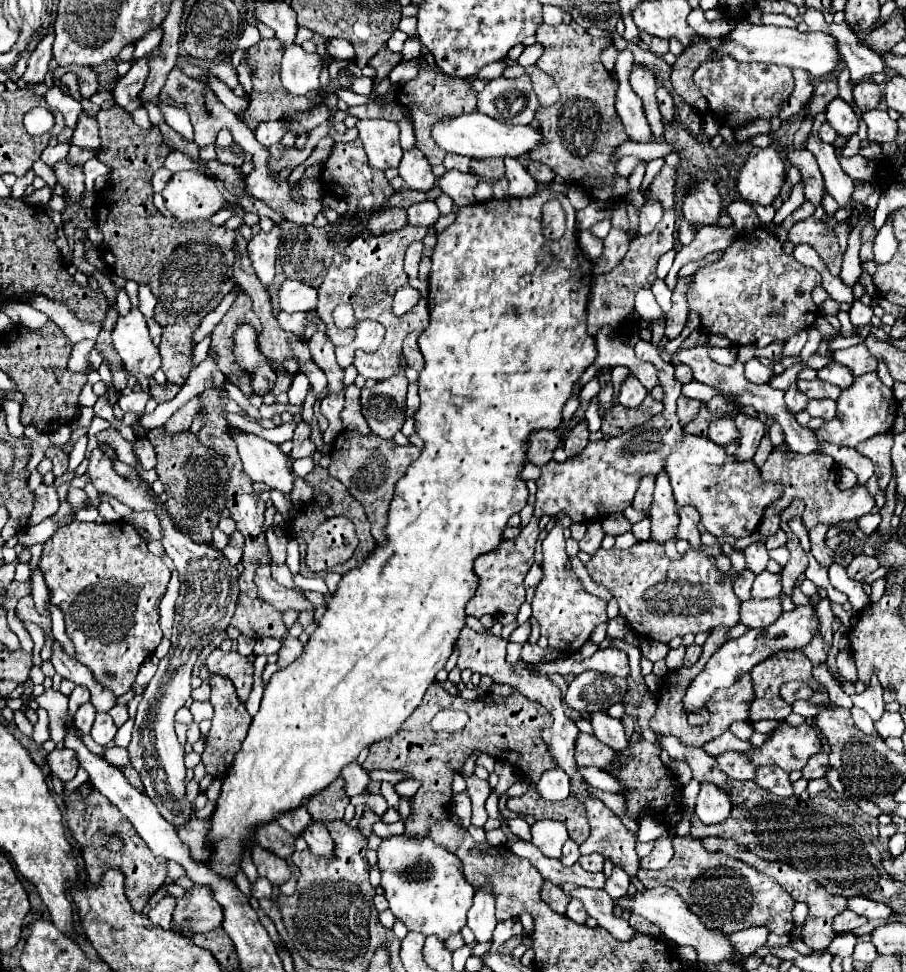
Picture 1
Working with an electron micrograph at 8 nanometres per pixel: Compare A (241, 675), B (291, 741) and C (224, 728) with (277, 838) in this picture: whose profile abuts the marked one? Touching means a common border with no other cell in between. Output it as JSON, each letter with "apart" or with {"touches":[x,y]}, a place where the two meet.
{"A":"apart","B":{"touches":[261,827]},"C":"apart"}

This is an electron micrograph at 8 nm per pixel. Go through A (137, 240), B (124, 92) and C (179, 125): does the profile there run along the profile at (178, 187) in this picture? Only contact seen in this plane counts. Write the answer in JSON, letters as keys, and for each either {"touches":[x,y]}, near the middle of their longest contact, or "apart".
{"A":{"touches":[188,221]},"B":"apart","C":"apart"}

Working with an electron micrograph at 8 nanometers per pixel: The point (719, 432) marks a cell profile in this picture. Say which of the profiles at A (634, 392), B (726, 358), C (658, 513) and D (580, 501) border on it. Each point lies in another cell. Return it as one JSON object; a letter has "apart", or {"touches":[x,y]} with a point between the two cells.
{"A":"apart","B":"apart","C":"apart","D":{"touches":[714,441]}}

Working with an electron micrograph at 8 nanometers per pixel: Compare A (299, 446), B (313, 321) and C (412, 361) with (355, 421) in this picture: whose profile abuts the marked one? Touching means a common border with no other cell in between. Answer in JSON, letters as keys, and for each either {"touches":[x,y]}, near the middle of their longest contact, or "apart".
{"A":"apart","B":"apart","C":"apart"}

